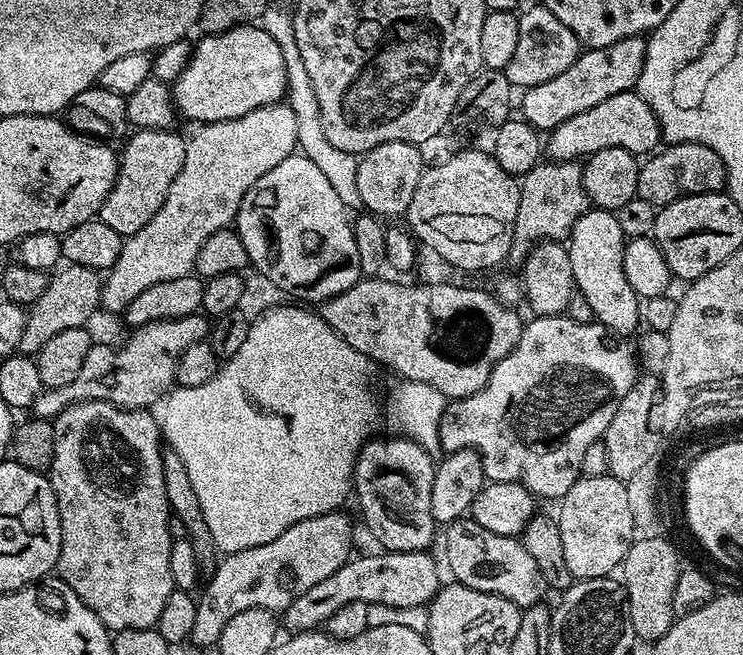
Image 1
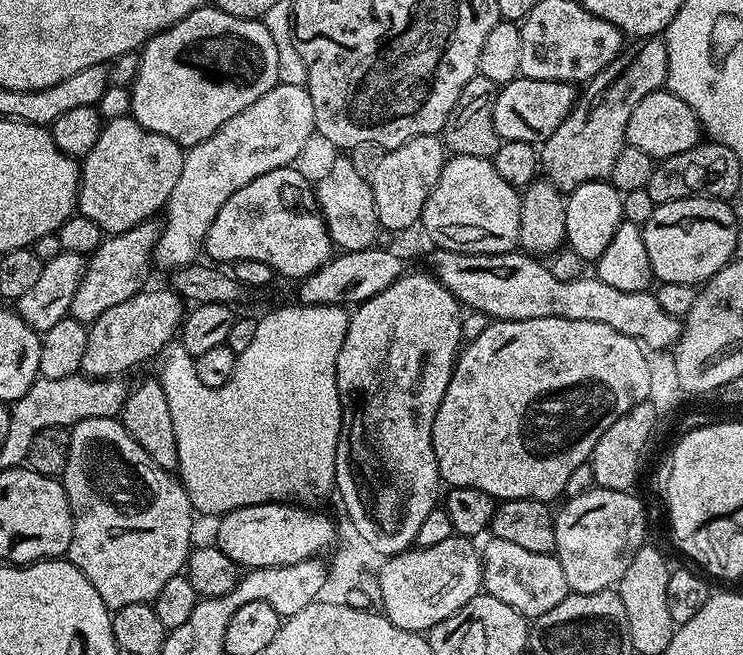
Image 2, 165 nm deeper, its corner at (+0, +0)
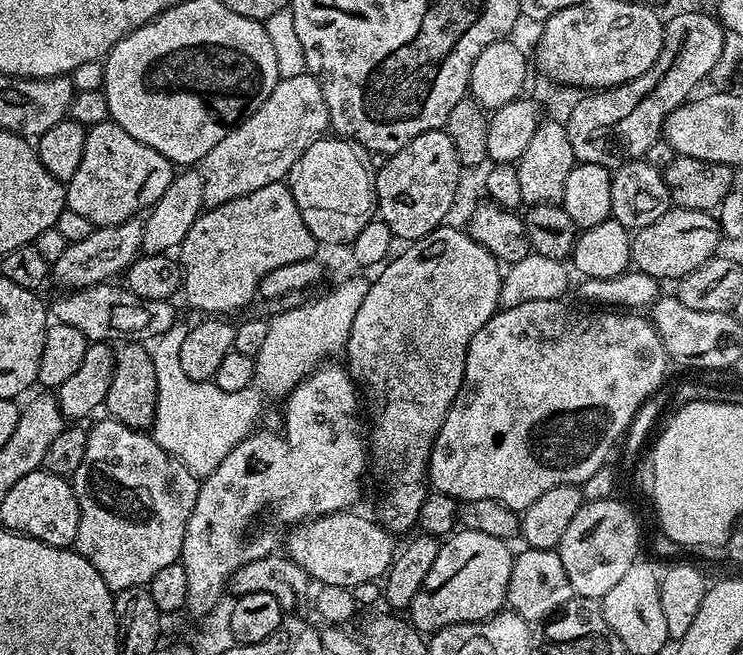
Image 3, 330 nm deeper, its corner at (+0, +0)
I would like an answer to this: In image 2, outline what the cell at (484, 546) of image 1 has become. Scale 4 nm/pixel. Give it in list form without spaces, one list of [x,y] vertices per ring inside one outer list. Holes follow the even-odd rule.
[[[488,538],[484,548],[482,544],[482,563],[483,591],[498,598],[498,602],[506,602],[506,606],[518,610],[525,618],[535,618],[546,614],[546,610],[554,610],[558,602],[570,595],[566,578],[562,574],[562,566],[555,555],[534,554],[534,550],[525,550],[523,546]]]

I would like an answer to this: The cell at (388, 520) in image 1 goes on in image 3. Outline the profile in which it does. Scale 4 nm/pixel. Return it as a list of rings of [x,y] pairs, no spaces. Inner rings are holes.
[[[441,226],[435,228],[430,234],[426,234],[420,240],[413,240],[410,250],[406,251],[400,258],[389,259],[387,263],[379,269],[380,277],[369,283],[366,290],[366,298],[362,300],[362,306],[358,306],[358,314],[354,314],[354,326],[350,326],[350,338],[344,345],[343,355],[348,355],[346,367],[348,373],[352,375],[356,382],[356,387],[362,393],[363,399],[372,403],[372,436],[370,432],[370,460],[380,471],[380,476],[388,485],[384,488],[384,497],[380,500],[379,523],[383,524],[389,532],[401,534],[407,528],[415,529],[417,527],[416,519],[418,510],[422,510],[422,502],[427,498],[430,485],[428,483],[428,459],[434,446],[434,438],[438,430],[442,430],[442,422],[446,422],[446,414],[462,386],[462,378],[466,370],[466,354],[474,334],[486,326],[486,322],[492,315],[498,311],[500,305],[500,291],[502,290],[502,264],[486,246],[478,243],[469,232],[463,227],[448,228]]]

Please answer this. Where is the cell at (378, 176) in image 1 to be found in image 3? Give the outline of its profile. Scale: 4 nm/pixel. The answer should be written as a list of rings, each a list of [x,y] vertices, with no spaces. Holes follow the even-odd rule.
[[[437,130],[418,134],[402,150],[391,153],[375,173],[376,212],[389,226],[393,236],[420,240],[435,228],[441,227],[456,200],[462,165],[450,142],[447,131]]]

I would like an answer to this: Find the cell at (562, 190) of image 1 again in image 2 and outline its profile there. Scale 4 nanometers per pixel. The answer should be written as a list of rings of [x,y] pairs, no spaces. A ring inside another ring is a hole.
[[[644,38],[637,44],[640,44],[637,48],[629,47],[614,62],[610,62],[610,66],[606,66],[583,85],[584,92],[582,88],[576,97],[576,105],[572,107],[562,126],[558,126],[554,134],[550,134],[550,138],[546,138],[539,145],[539,167],[548,183],[553,184],[559,192],[567,194],[586,182],[608,180],[614,170],[614,162],[618,162],[618,154],[626,147],[624,131],[626,122],[630,122],[630,114],[634,114],[634,106],[638,106],[638,102],[646,98],[646,94],[659,92],[665,87],[668,78],[668,55],[663,39]]]

